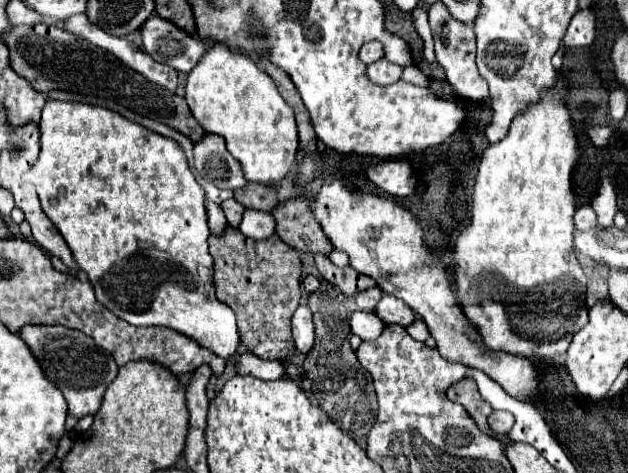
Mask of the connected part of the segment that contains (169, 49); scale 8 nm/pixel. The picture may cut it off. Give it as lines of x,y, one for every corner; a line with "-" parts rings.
150,16
142,24
142,44
156,62
168,64
182,74
188,74
206,54
206,46
200,38
182,34
178,26
158,16

